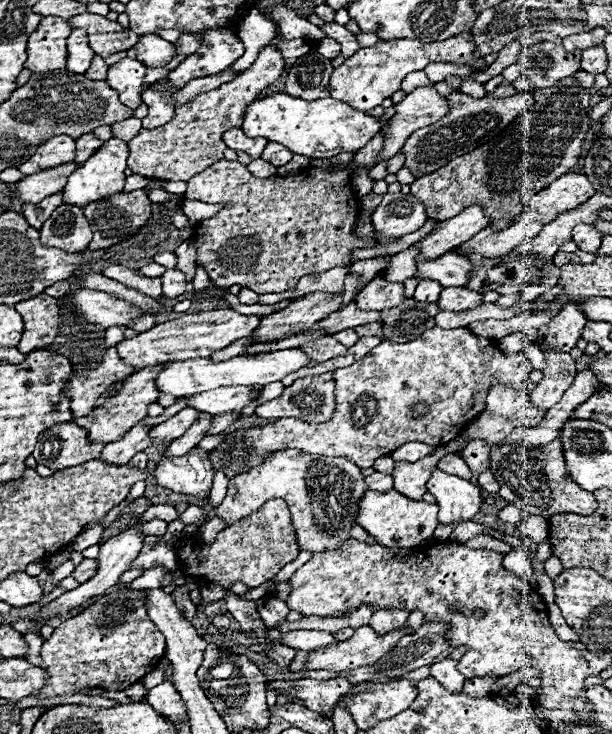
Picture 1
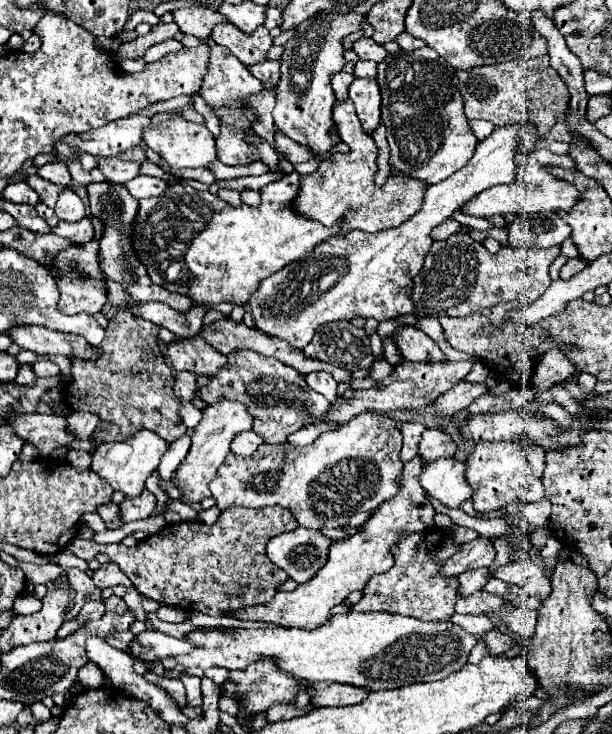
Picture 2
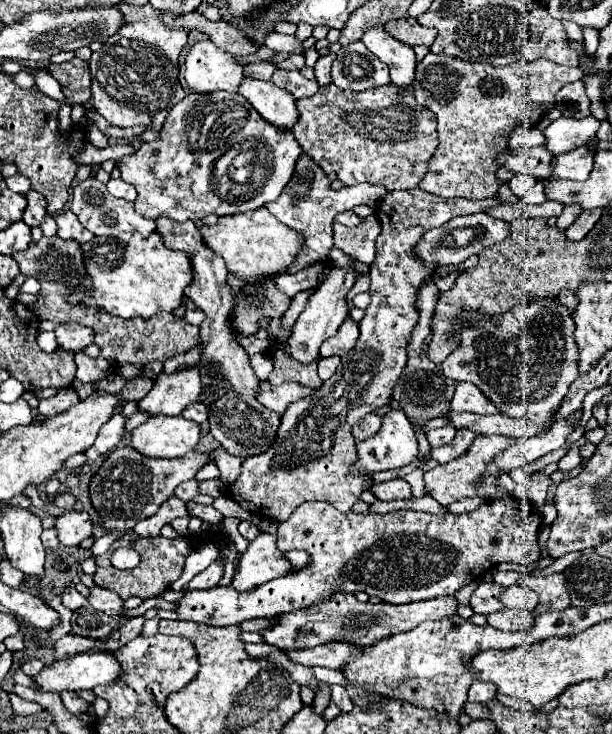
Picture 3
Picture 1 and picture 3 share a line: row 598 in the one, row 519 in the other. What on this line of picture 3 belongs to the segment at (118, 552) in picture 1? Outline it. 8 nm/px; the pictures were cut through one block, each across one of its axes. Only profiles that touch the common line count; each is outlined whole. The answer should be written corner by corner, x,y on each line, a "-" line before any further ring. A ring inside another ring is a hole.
66,512
56,518
54,528
58,532
58,540
62,546
78,546
82,540
90,538
94,524
86,512

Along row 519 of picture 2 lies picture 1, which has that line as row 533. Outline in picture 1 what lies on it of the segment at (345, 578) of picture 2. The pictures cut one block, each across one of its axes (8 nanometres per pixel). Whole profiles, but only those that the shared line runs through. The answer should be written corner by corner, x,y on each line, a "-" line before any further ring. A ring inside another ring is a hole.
368,490
360,502
360,512
358,512
358,524
378,540
378,544
386,548
412,548
420,546
426,540
434,536
434,530
438,526
438,506
428,504
424,500
410,500
402,496
396,490
390,490
386,494

